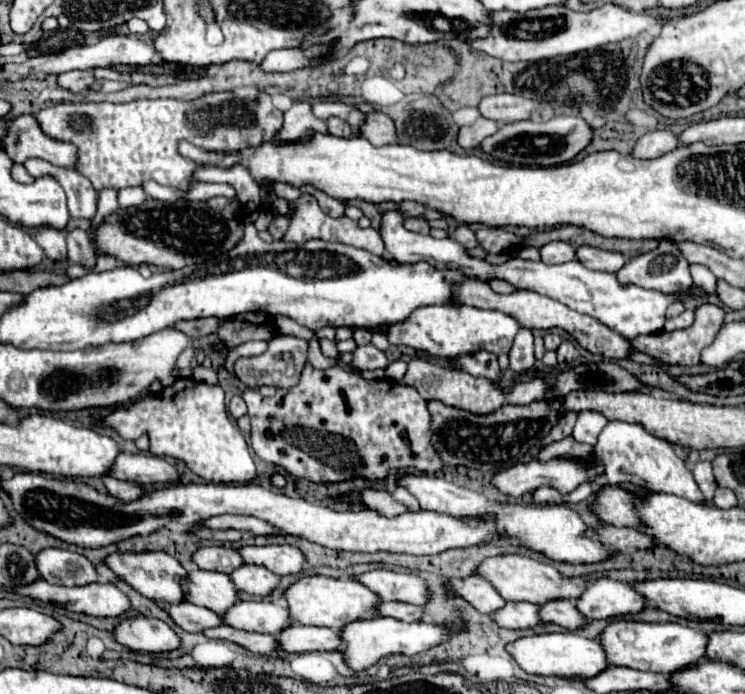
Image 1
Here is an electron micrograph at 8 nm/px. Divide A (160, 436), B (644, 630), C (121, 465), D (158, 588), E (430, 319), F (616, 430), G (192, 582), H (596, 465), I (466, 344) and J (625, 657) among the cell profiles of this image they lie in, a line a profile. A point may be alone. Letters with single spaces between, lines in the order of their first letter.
A
B J
C
D
E I
F H
G

